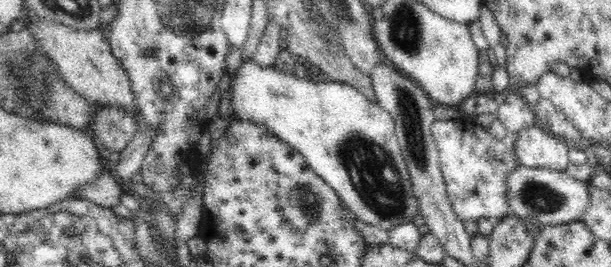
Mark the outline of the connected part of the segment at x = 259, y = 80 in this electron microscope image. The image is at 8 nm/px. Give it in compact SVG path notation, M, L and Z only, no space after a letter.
M252 59L243 62L238 70L229 74L233 89L231 114L240 118L254 118L256 123L267 127L280 140L299 151L316 175L330 184L340 196L343 205L359 221L387 232L402 223L419 223L421 208L412 189L412 180L397 138L395 121L377 102L369 100L363 92L348 83L326 79L314 83L312 80L286 74L272 66L262 68Z

